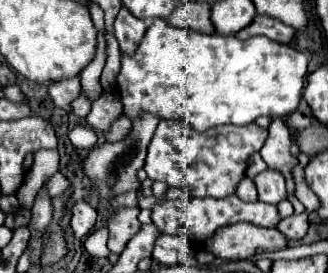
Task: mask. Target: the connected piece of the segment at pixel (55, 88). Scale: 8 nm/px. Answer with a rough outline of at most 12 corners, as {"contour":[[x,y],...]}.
{"contour":[[81,77],[53,81],[47,89],[53,103],[67,113],[81,93]]}

